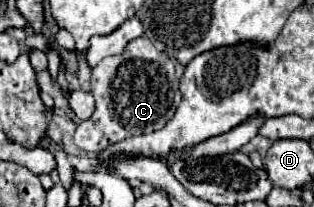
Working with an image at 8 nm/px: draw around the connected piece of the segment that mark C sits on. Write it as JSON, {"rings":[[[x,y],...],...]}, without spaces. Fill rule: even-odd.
{"rings":[[[143,36],[131,40],[123,54],[109,56],[91,70],[91,92],[97,108],[89,120],[77,126],[73,136],[73,142],[87,154],[99,154],[125,138],[161,130],[181,104],[179,80],[175,78],[173,62]]]}

